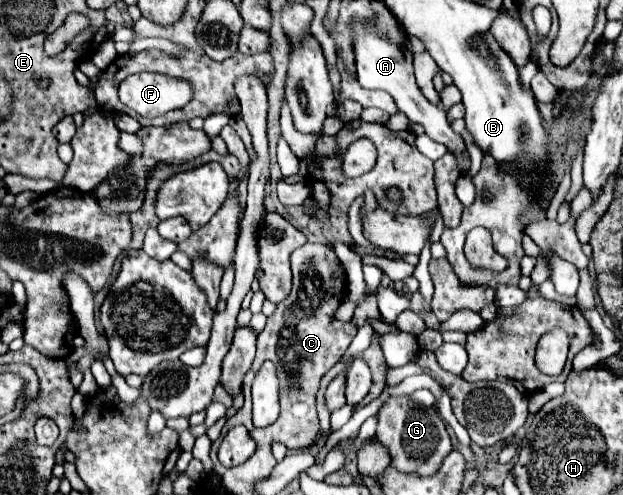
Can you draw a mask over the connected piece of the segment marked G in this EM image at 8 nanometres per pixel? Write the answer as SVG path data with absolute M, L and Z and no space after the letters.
M408 396L388 398L386 404L380 408L378 418L380 424L376 438L384 448L388 448L392 466L398 472L416 476L434 476L440 470L444 458L452 452L452 440L446 432L446 424L436 414L434 406L432 408L416 406L414 402L410 402Z

